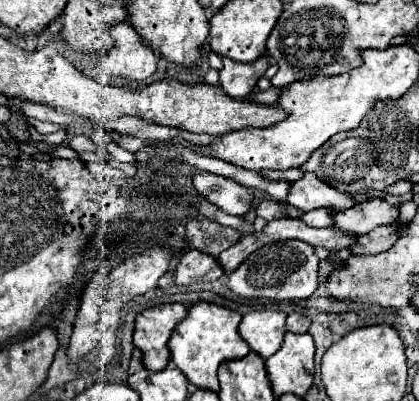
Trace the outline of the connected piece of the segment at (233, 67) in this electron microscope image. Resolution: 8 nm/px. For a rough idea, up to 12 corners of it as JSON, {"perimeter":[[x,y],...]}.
{"perimeter":[[265,55],[253,63],[223,57],[221,89],[245,99],[269,69]]}

